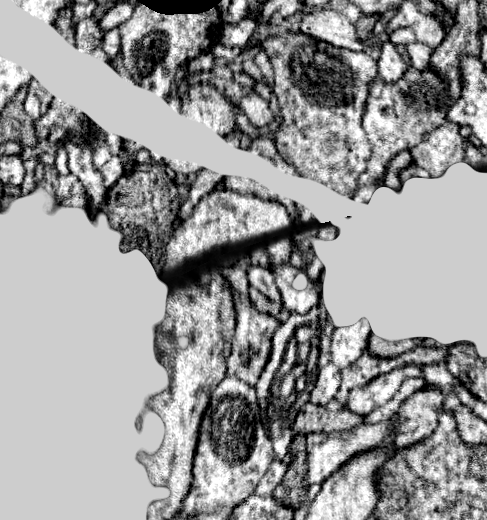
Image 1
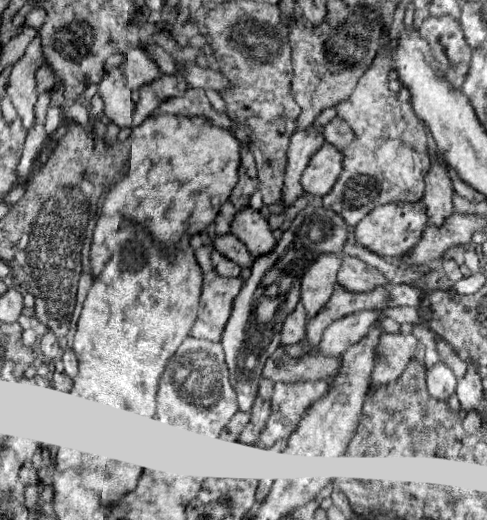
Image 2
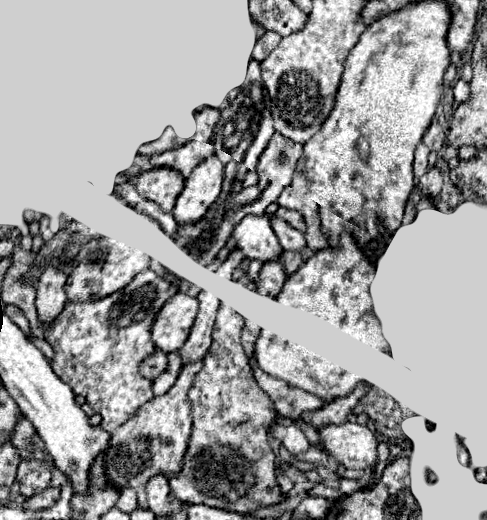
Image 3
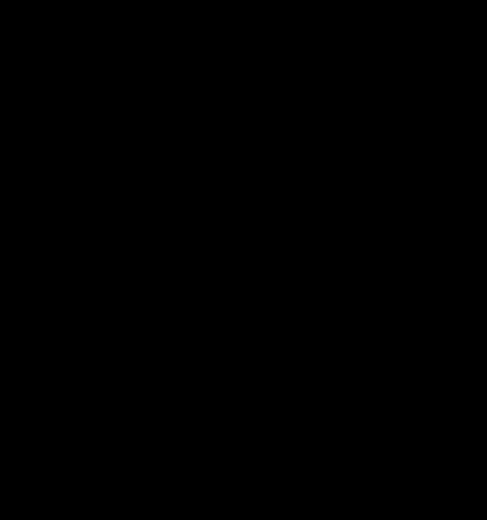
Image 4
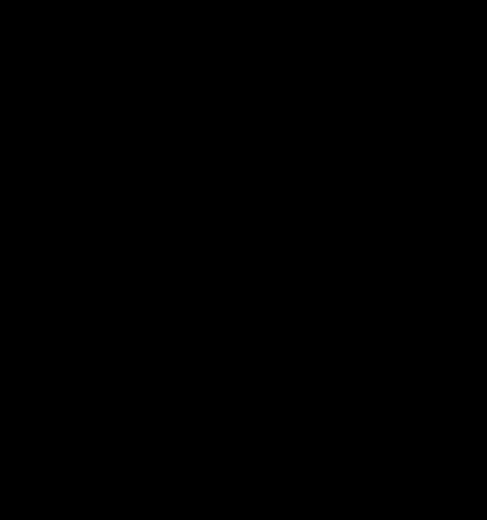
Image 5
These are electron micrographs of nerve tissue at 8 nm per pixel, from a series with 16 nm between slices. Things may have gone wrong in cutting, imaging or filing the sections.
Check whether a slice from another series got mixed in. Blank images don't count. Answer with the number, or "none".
none

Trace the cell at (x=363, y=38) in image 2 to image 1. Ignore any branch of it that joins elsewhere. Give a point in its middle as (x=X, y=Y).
(x=401, y=112)

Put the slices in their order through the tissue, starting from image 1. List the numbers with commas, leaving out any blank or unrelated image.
1, 3, 2

